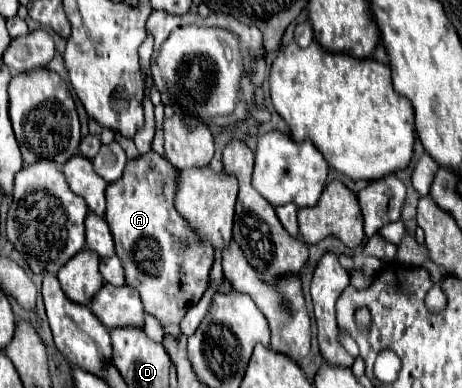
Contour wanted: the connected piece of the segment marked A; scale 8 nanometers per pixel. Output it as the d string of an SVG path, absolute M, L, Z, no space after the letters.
M147 152L139 158L133 158L127 162L123 176L117 182L111 182L107 186L107 214L105 220L111 228L113 242L115 242L115 254L119 256L123 270L125 270L125 282L127 286L135 288L141 296L141 302L145 306L145 312L153 314L163 326L165 324L179 324L181 318L187 314L191 306L195 306L209 284L209 270L213 266L213 250L205 246L195 234L185 226L185 220L175 210L175 180L179 170L171 166L163 156L155 152Z

